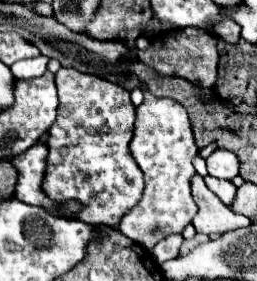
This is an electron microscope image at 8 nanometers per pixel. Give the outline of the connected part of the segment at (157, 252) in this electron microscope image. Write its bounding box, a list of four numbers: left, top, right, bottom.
[152,236,184,264]

